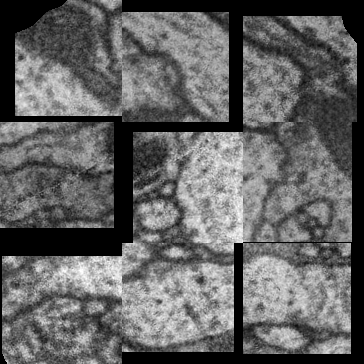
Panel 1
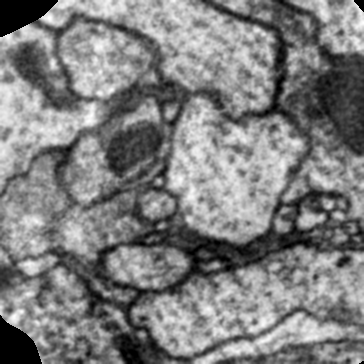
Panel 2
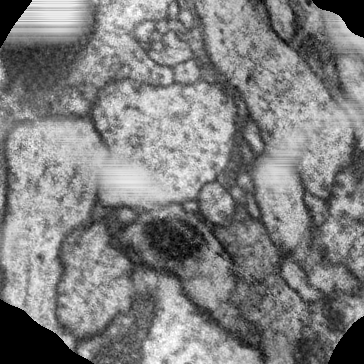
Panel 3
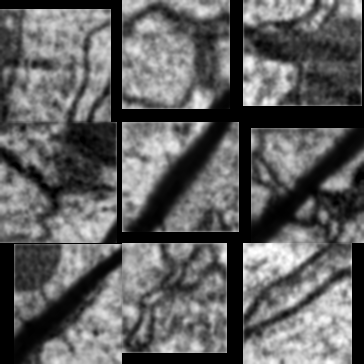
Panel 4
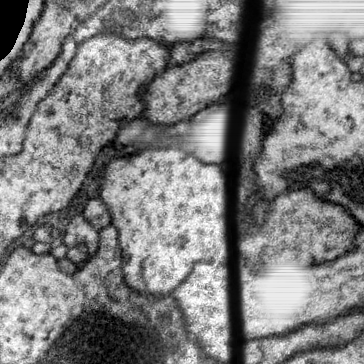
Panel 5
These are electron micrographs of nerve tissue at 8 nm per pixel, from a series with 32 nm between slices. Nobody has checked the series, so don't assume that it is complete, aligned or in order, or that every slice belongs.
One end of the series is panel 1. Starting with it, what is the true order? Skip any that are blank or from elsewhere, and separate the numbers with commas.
1, 3, 5, 2, 4

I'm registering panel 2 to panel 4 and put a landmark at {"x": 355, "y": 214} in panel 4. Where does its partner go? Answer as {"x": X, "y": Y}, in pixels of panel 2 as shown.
{"x": 184, "y": 247}

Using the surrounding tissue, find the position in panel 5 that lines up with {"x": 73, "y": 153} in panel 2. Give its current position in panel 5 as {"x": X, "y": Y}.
{"x": 256, "y": 137}

